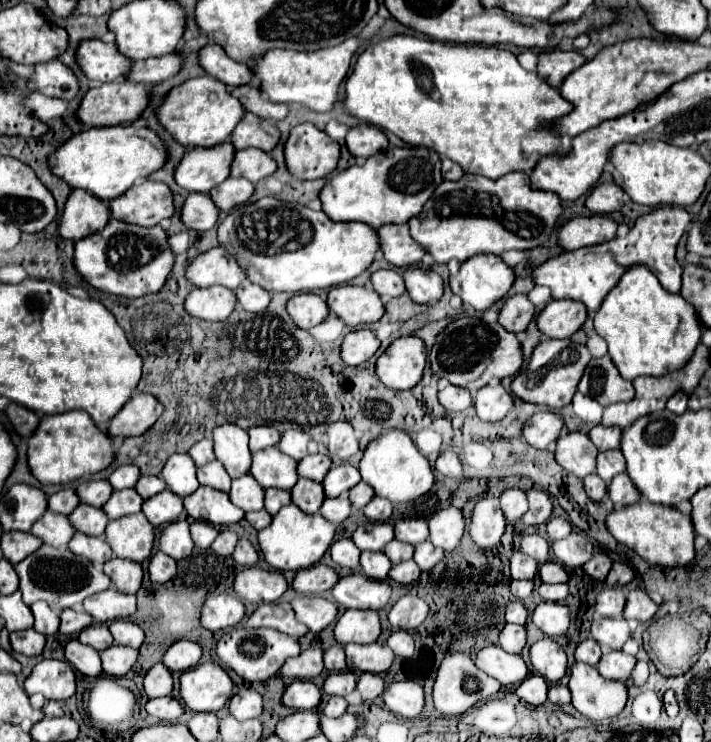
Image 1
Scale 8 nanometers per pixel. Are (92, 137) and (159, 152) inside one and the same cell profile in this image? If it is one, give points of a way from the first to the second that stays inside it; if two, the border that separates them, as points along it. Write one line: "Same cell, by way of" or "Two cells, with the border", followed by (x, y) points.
Same cell, by way of (124, 152)

